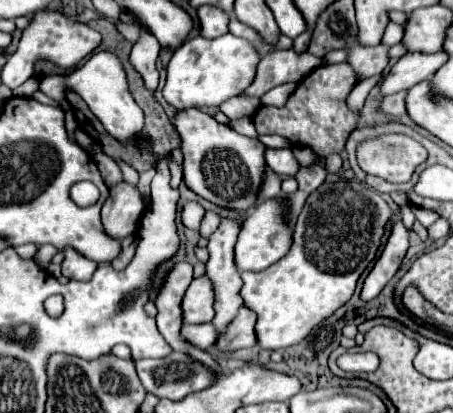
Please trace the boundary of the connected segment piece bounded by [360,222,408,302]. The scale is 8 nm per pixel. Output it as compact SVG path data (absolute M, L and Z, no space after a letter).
M394 222L380 258L376 260L374 268L370 270L370 274L364 280L364 288L360 294L360 298L364 302L376 298L382 292L382 288L392 280L392 276L398 272L398 268L406 256L406 250L408 250L408 230L404 228L402 222Z

